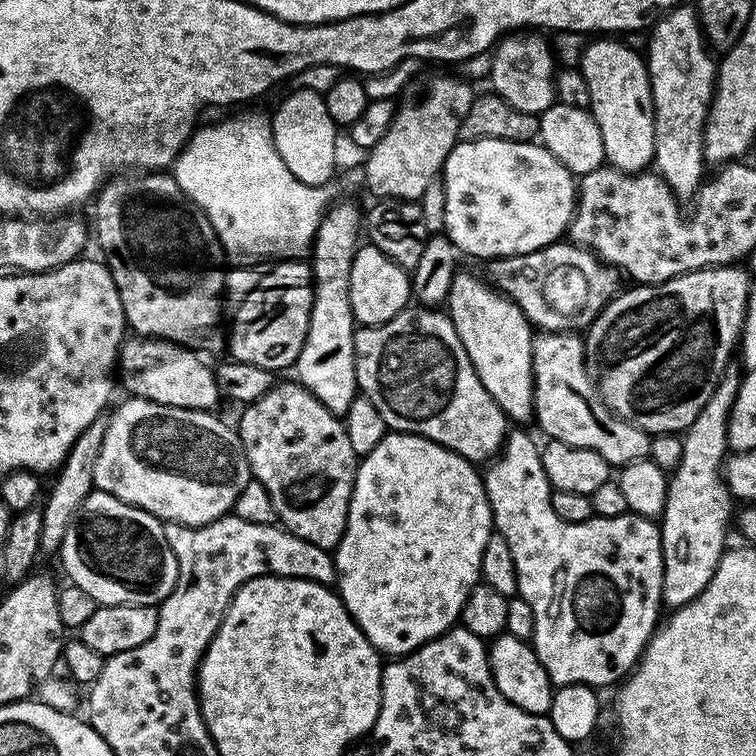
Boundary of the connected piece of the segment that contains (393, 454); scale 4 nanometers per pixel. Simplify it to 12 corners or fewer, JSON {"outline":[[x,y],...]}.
{"outline":[[389,431],[356,470],[340,601],[388,658],[459,621],[492,508]]}

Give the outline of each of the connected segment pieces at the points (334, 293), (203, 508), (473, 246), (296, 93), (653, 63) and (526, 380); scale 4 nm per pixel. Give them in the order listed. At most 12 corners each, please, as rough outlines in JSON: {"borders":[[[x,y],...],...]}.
{"borders":[[[333,203],[310,249],[298,383],[341,418],[358,395],[348,283],[362,212]],[[125,399],[94,482],[161,522],[229,515],[252,471],[211,411]],[[460,140],[444,232],[484,262],[557,243],[577,177],[527,140]],[[293,87],[271,113],[274,146],[310,186],[336,172],[323,92]],[[700,17],[651,25],[654,168],[675,199],[706,179],[718,64]],[[457,271],[446,315],[509,421],[534,416],[534,328]]]}

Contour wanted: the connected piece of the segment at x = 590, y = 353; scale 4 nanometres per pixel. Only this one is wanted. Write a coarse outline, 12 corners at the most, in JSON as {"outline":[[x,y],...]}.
{"outline":[[740,266],[621,291],[587,328],[604,405],[680,434],[730,367]]}

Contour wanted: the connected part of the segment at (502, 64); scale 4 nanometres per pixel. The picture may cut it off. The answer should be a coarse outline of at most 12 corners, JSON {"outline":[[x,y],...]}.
{"outline":[[540,34],[495,45],[491,91],[514,110],[545,112],[558,61]]}

